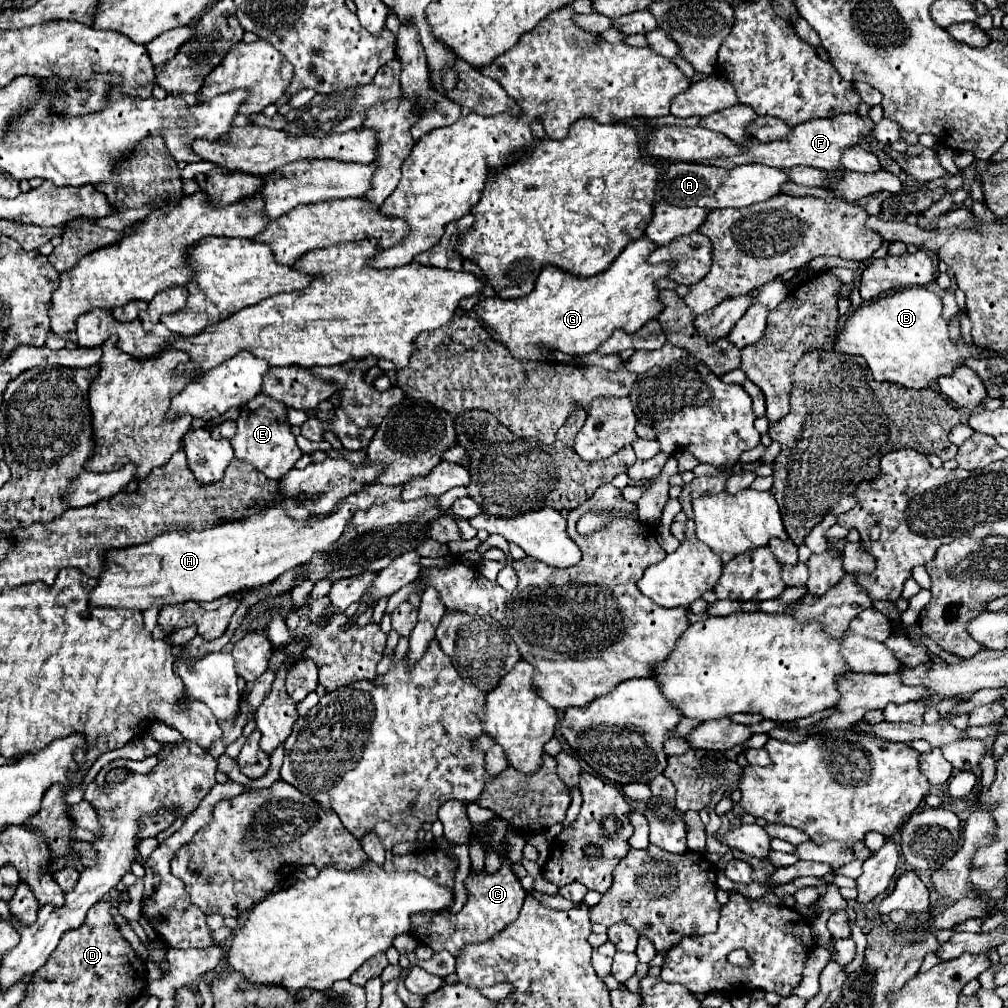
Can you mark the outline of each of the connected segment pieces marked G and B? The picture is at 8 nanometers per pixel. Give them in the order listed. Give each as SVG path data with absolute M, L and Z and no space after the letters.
M649 238L633 240L605 272L593 278L575 278L555 266L545 266L531 294L515 300L483 298L475 306L475 314L491 338L507 346L513 358L549 362L553 360L551 352L571 356L591 354L615 330L633 334L663 310L653 280L667 276L671 266L647 264L645 260L653 250L655 244Z
M919 286L899 290L899 292L887 294L883 298L877 298L873 302L867 302L849 314L841 332L835 336L831 352L865 358L873 378L879 382L893 382L893 384L901 384L905 388L915 388L915 390L929 388L939 376L951 374L957 366L961 366L965 362L965 358L971 356L963 338L959 340L959 344L953 344L949 340L947 330L949 330L951 320L941 318L941 306L943 306L941 298L935 292L919 288Z

